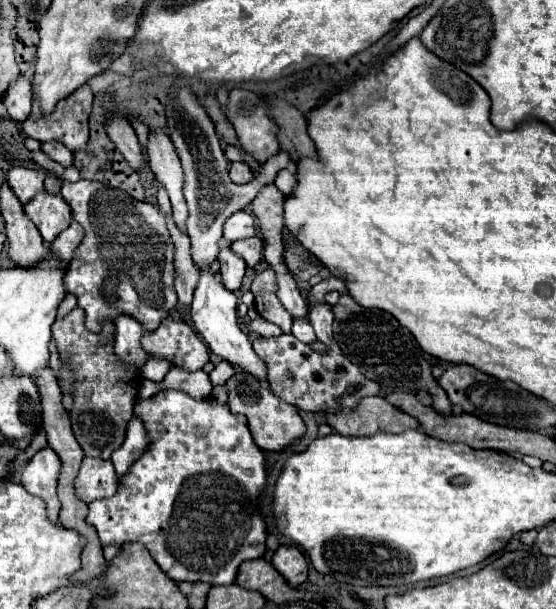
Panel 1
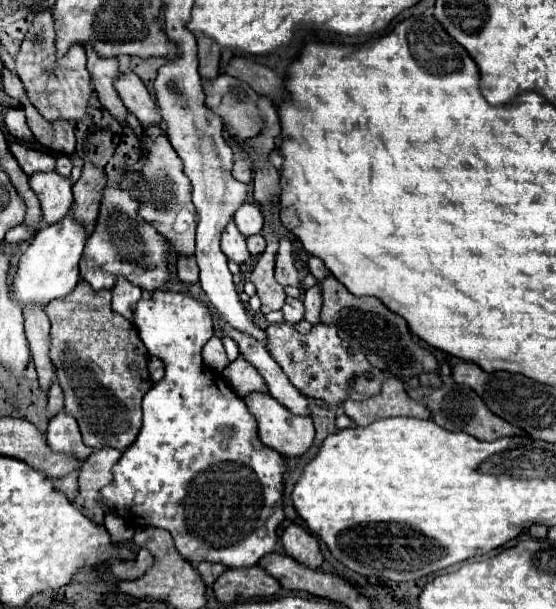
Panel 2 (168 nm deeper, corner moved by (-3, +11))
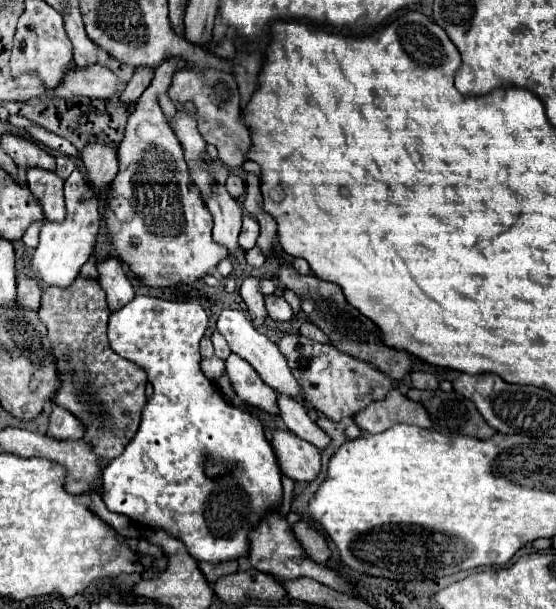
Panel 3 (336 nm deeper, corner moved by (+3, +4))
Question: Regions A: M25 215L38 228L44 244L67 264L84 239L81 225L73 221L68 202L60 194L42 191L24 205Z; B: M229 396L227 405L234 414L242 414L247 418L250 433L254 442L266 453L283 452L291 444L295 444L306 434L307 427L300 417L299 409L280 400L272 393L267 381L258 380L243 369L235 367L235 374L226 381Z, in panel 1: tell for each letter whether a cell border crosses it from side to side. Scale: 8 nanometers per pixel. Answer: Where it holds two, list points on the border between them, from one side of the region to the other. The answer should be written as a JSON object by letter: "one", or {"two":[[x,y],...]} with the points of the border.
{"A":{"two":[[72,220],[60,233],[49,246]]},"B":"one"}

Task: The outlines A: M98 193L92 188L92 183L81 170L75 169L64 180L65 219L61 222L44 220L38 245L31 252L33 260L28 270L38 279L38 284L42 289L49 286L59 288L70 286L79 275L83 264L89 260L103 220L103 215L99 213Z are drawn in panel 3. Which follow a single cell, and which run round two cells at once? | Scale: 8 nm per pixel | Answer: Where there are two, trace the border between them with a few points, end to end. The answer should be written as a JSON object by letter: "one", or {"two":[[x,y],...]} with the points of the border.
{"A":"one"}

